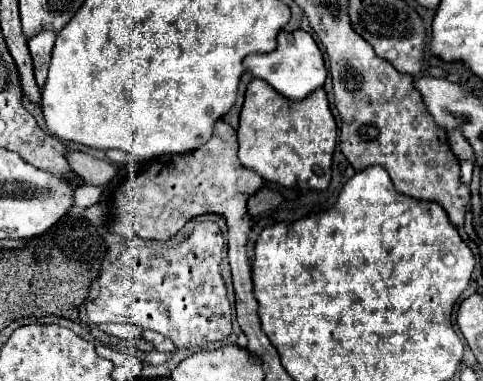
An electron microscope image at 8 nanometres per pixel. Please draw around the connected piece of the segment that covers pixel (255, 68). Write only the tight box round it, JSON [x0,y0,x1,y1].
[245,29,327,99]

